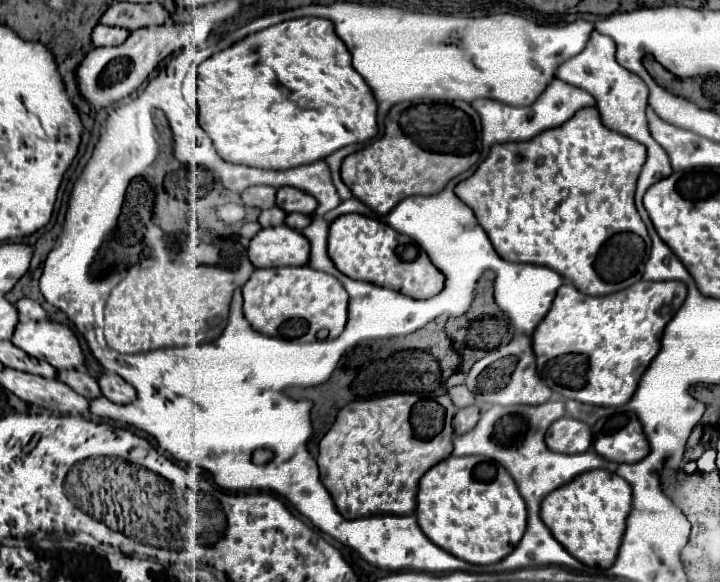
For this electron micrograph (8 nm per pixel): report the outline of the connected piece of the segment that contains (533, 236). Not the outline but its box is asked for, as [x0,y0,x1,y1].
[455,108,649,296]

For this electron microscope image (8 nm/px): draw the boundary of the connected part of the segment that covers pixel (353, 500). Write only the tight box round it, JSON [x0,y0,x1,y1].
[317,394,457,520]

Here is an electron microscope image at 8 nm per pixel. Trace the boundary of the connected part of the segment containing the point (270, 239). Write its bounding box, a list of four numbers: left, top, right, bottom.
[247,224,309,268]

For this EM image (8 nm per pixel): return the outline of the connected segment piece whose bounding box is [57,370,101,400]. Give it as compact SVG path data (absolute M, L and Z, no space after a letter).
M65 370L65 372L59 372L57 376L61 382L65 382L67 386L71 386L77 394L81 394L83 398L87 400L95 400L95 398L101 398L101 390L99 390L99 384L93 376L85 374L85 372L79 372L79 370Z

